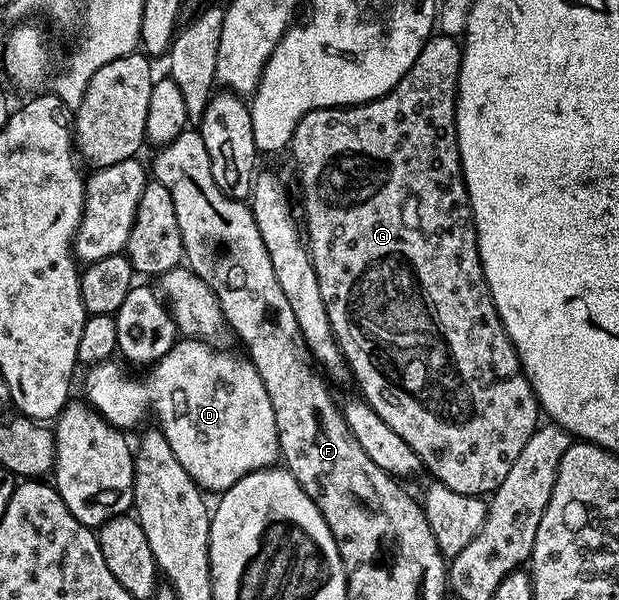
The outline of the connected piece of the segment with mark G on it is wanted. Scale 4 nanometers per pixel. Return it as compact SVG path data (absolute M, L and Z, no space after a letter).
M435 33L424 44L424 48L420 48L420 56L416 56L416 64L412 64L412 68L408 68L408 72L404 72L401 80L387 94L380 96L375 102L365 102L363 106L329 106L328 108L320 108L319 110L308 112L302 117L300 124L296 124L294 139L290 142L288 150L289 153L294 153L294 162L298 165L299 172L302 173L302 210L306 213L304 234L308 239L310 259L316 268L316 280L320 280L320 300L324 300L324 308L328 308L328 320L332 324L332 332L336 336L338 347L342 357L346 359L346 364L352 378L354 374L354 382L358 385L359 390L357 390L357 393L372 407L376 412L376 416L380 416L380 420L384 420L384 424L388 424L388 428L392 428L392 432L398 433L408 443L408 448L412 448L412 452L416 452L416 456L420 456L425 473L427 475L430 473L429 477L433 481L452 488L452 492L489 496L501 484L504 476L508 476L516 456L520 456L520 451L524 449L524 444L528 444L528 440L533 436L534 431L538 429L540 425L540 407L538 405L538 398L534 395L532 384L527 380L526 374L522 370L516 348L512 344L512 340L496 312L496 304L490 295L488 280L484 280L484 268L480 260L476 228L474 227L474 213L470 207L468 192L464 184L464 172L460 164L460 152L458 151L458 141L456 140L456 96L458 95L458 77L460 76L461 63L462 47L459 39L449 34Z

